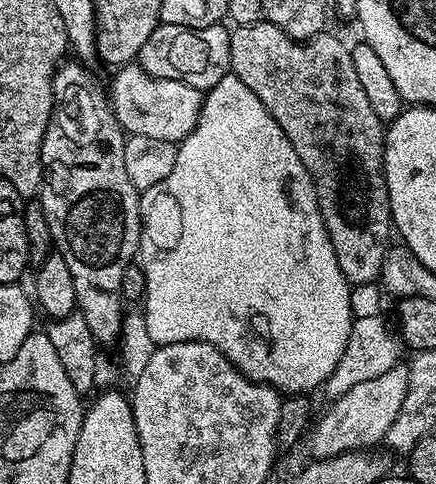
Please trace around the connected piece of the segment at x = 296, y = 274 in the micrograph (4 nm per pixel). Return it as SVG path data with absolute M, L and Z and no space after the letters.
M229 75L221 79L213 89L204 93L204 106L200 112L198 123L194 127L194 131L190 131L190 135L186 135L186 139L179 142L176 150L176 158L174 159L174 171L170 171L170 175L166 175L166 179L162 179L162 183L154 183L154 187L143 190L140 193L140 247L138 250L138 264L143 267L146 275L146 291L144 292L144 300L142 302L142 312L144 322L146 323L146 331L150 335L153 346L159 347L169 345L170 343L182 343L183 341L205 341L214 347L218 347L218 351L222 351L222 355L226 355L226 359L230 359L230 363L242 375L246 375L252 381L263 381L265 385L272 386L273 389L284 395L291 394L311 394L311 389L318 390L325 384L328 376L334 371L338 361L342 356L342 351L346 347L346 341L350 336L350 329L354 320L352 316L352 308L350 307L350 295L352 294L348 280L342 275L342 267L338 267L338 259L334 255L334 243L330 243L330 235L326 231L326 223L322 223L322 215L318 207L318 195L314 183L310 179L310 171L306 171L306 167L302 167L302 159L298 159L298 151L294 151L294 147L290 147L290 139L286 139L286 135L282 131L282 127L278 127L278 123L274 119L274 115L270 115L270 111L266 111L266 107L262 103L262 99L258 99L258 95L254 95L254 91L250 91L250 87L246 87L246 83L242 83L242 79L238 79L234 75Z

